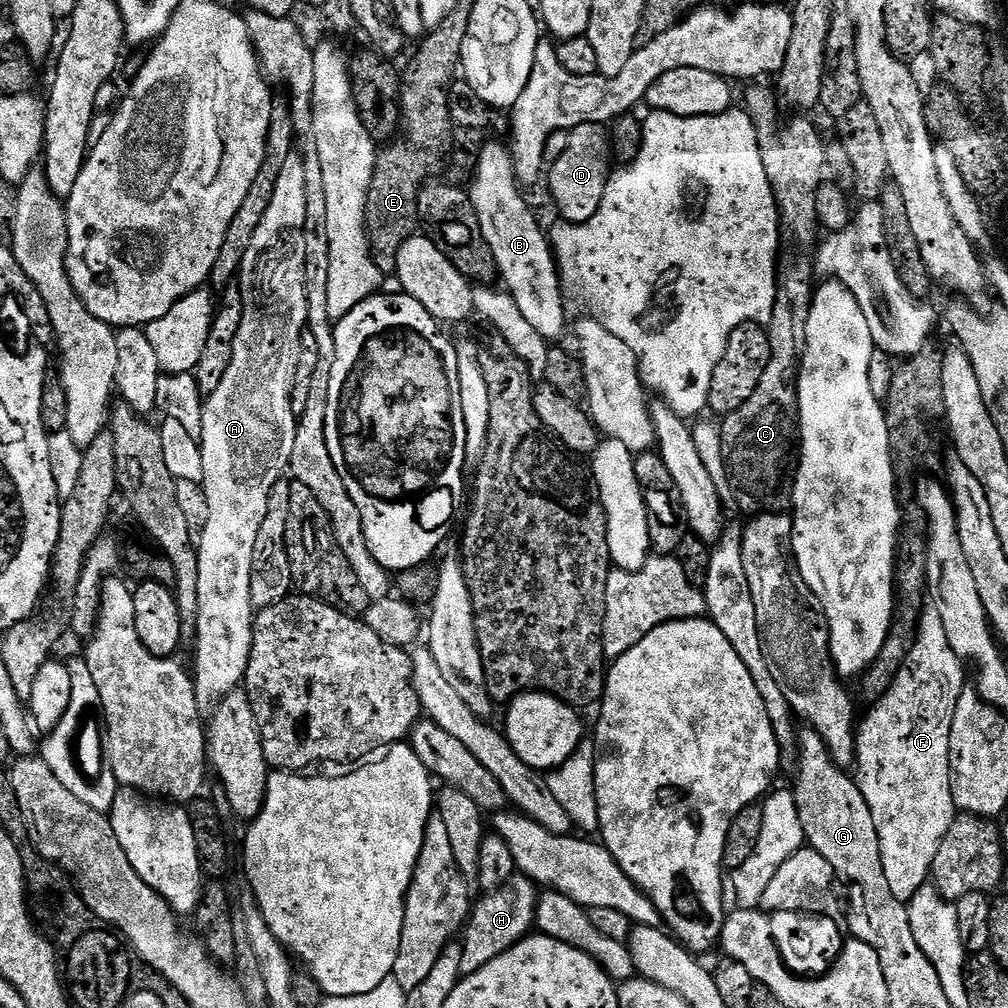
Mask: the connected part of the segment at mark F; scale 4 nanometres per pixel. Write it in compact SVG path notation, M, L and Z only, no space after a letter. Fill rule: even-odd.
M928 610L925 616L923 613L919 617L912 649L892 688L881 700L875 701L873 708L876 709L858 724L856 764L860 768L860 792L866 798L866 806L870 806L878 830L882 866L886 870L886 882L890 882L890 894L905 902L912 900L914 894L929 883L934 854L938 854L942 838L946 838L950 826L958 819L950 774L950 730L958 698L966 687L963 667L960 655L950 646L950 638L946 638L942 618L935 610Z

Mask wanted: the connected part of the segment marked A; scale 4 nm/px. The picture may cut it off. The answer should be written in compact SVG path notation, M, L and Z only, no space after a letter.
M292 151L290 158L286 158L286 166L282 166L282 174L278 174L278 182L274 186L274 198L270 198L270 206L266 209L266 214L262 222L258 225L258 230L254 230L254 238L250 242L250 250L246 250L246 258L242 258L242 266L238 273L238 281L242 292L242 322L238 328L238 334L233 346L233 360L230 362L229 369L226 370L222 382L218 383L216 389L207 393L206 399L202 404L202 411L199 420L202 422L202 438L200 439L200 449L202 450L202 470L204 471L203 489L206 494L206 506L208 507L208 517L204 531L199 533L198 547L198 622L196 623L196 672L194 668L194 683L196 686L196 697L201 709L208 710L220 703L225 696L237 691L243 685L244 675L250 662L250 650L252 649L252 626L254 623L254 609L252 606L252 563L256 553L256 543L258 542L258 530L262 530L262 522L268 513L268 499L272 493L272 488L289 471L294 454L294 438L296 437L296 425L298 423L298 412L294 407L294 389L296 386L296 371L300 365L300 343L302 334L308 327L308 299L306 298L306 238L304 237L304 223L308 221L308 211L306 210L306 184L310 175L310 169L304 165L304 160L300 157L299 151Z

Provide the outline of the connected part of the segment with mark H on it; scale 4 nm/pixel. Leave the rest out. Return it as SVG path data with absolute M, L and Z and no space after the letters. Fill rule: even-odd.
M523 874L517 875L499 892L493 892L483 898L485 900L480 900L477 904L475 901L462 932L462 973L464 974L476 972L482 966L486 966L486 962L498 958L498 954L510 950L533 931L536 922L538 888Z

